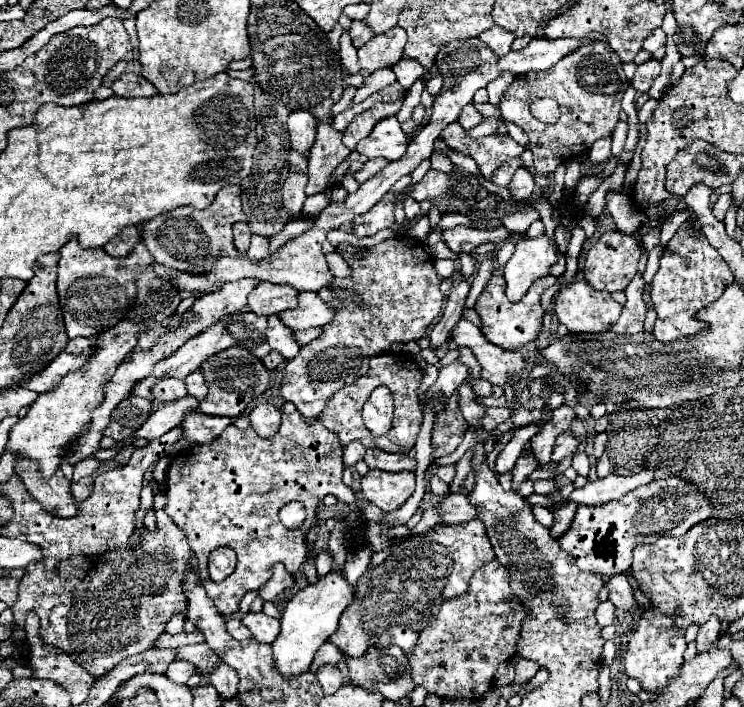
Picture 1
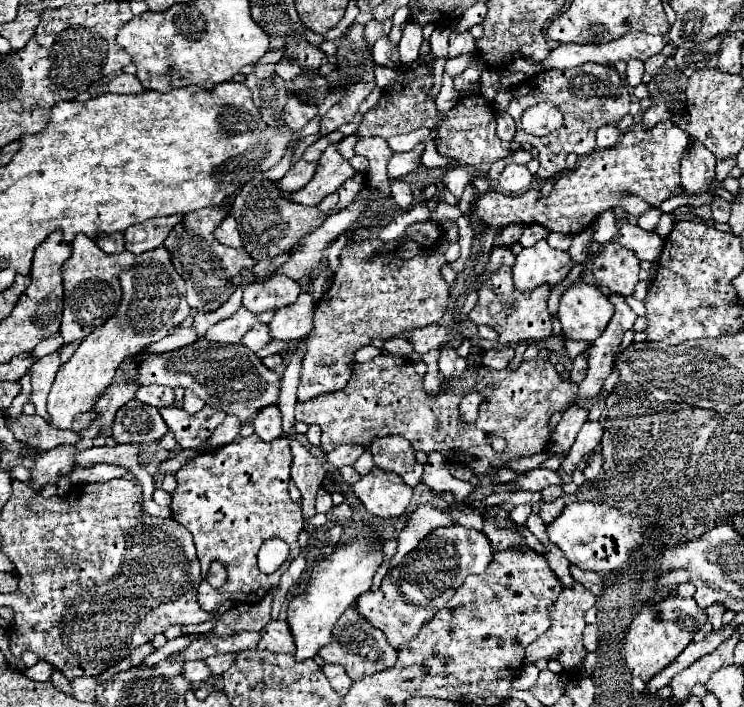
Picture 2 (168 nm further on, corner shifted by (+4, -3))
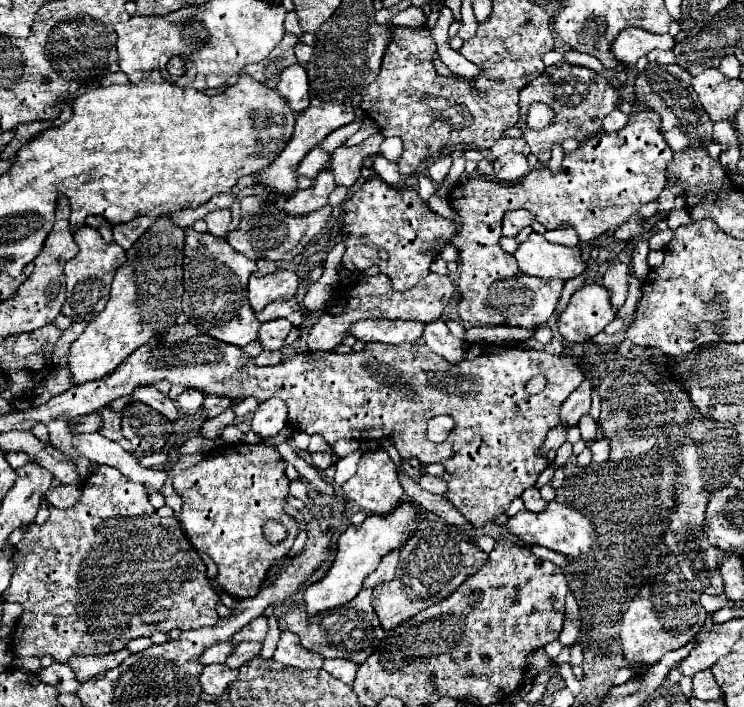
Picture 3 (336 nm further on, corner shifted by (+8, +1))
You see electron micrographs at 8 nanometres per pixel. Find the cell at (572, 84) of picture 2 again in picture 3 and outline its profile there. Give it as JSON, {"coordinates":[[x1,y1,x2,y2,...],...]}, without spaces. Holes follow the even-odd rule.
{"coordinates":[[555,63,551,67,547,67,543,71,543,75,539,75,537,79,533,79,527,87,523,87,519,91,519,121,517,127,523,129,525,133,525,141,531,147,531,153,537,155,539,163,545,165,551,159,551,147,555,143,563,143,565,139,577,139,577,141,587,141,589,137,597,135,601,131,601,119,611,113,613,109,619,107,619,93,617,89,599,73,587,69,587,67,579,67,579,65,571,65,571,63],[529,103,547,103,555,109,555,119,553,123,543,129,543,131,531,131,525,123,525,115,529,109]]}

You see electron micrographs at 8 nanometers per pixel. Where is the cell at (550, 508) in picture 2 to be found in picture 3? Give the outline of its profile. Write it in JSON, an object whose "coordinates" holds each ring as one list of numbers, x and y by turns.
{"coordinates":[[537,487,525,491,525,493,521,495,521,499,523,499,525,507,527,507,529,511,533,511,533,513,535,513,535,511,543,511,543,509,547,509,547,505,549,505,549,501,545,501,545,499,539,495,539,489,537,489]]}

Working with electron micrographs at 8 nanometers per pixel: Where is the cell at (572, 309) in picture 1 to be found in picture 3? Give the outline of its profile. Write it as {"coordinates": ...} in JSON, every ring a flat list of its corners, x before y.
{"coordinates":[[587,283,571,295,569,305,565,307,565,311,559,317,559,333,565,341,585,343,593,335,603,331,613,319,615,319,615,309,611,309,607,289,603,289,603,285,599,285,599,283]]}

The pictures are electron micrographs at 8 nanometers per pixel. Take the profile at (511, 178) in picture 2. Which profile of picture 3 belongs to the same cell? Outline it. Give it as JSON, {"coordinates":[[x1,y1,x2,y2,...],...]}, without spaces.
{"coordinates":[[507,153,495,159,495,177,503,183,515,183,527,175,527,159,523,153]]}

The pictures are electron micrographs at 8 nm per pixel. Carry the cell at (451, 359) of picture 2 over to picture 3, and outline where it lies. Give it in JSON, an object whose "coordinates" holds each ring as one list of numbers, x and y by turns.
{"coordinates":[[441,319,427,325,423,339,433,353,443,357,451,365,459,365,465,359,465,351,467,351,465,341,457,339]]}

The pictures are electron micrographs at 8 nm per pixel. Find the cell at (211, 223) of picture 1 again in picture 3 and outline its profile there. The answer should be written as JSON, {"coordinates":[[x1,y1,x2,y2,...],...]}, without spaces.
{"coordinates":[[193,227,185,229,185,247,183,247,183,283,185,283,185,293,183,293,183,313,189,317,189,323,193,323,201,333,207,333,209,337,215,337,219,341,231,343,245,347,247,343,257,339,259,333,259,321,255,321,253,309,247,303,248,301,247,285,249,277,257,271,255,261,243,257,225,239,217,239,211,233,197,233]]}

